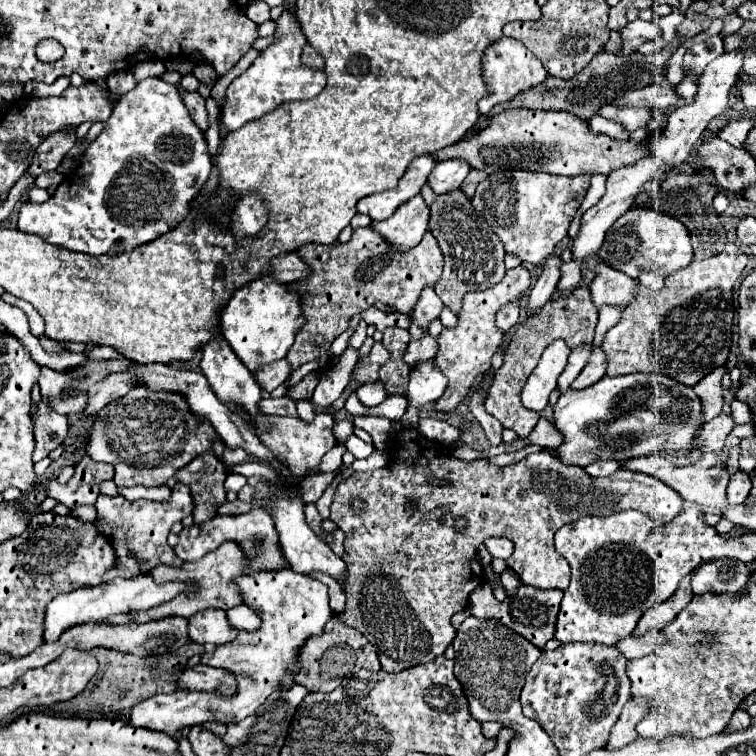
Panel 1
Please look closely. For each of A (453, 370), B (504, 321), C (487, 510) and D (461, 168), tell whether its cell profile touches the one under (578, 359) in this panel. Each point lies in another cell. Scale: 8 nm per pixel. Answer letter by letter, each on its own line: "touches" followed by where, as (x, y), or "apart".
A: apart
B: apart
C: apart
D: apart

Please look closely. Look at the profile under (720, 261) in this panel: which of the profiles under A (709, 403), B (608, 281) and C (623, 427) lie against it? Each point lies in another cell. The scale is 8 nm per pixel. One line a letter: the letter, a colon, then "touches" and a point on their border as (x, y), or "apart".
A: touches (708, 373)
B: touches (634, 298)
C: touches (652, 372)

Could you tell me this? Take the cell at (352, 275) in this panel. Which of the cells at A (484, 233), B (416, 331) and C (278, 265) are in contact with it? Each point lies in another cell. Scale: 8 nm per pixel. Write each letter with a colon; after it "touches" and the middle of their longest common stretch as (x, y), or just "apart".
A: touches (442, 255)
B: touches (419, 297)
C: touches (308, 267)

